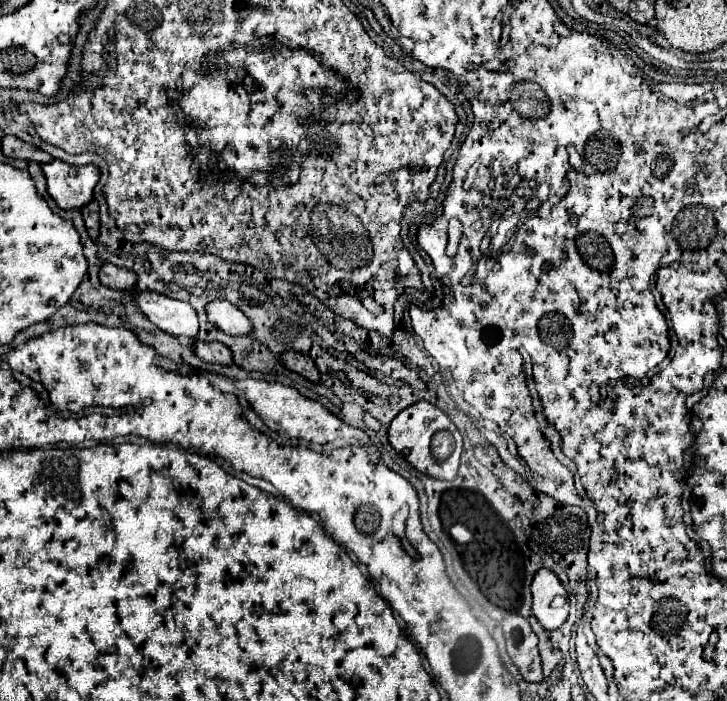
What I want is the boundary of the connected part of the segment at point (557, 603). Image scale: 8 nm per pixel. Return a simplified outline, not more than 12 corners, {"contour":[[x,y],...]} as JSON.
{"contour":[[541,568],[531,584],[533,614],[545,630],[563,626],[569,598]]}

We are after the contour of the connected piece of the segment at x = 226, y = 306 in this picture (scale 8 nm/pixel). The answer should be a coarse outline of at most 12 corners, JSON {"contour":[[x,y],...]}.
{"contour":[[227,300],[207,306],[209,322],[229,336],[247,336],[251,320]]}

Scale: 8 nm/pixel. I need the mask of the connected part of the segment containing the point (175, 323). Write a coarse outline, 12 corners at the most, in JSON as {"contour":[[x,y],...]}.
{"contour":[[157,292],[135,294],[139,310],[163,332],[197,336],[191,304]]}

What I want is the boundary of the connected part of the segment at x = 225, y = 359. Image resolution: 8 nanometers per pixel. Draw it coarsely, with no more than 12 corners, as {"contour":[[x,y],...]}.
{"contour":[[195,342],[203,362],[233,364],[231,350],[221,342]]}

